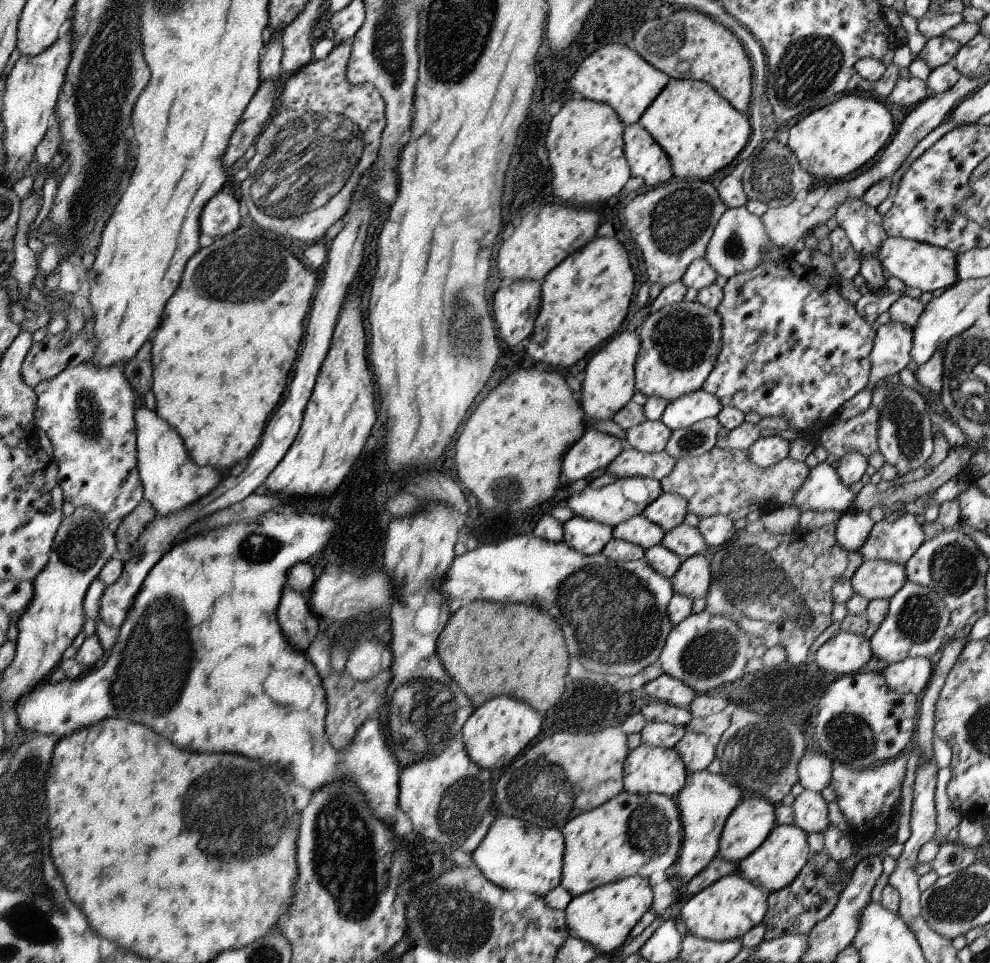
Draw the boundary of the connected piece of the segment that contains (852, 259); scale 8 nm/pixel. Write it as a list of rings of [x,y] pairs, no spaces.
[[[838,227],[831,232],[829,240],[831,245],[829,256],[834,261],[838,276],[840,279],[853,280],[860,271],[860,255],[855,252],[842,228]]]

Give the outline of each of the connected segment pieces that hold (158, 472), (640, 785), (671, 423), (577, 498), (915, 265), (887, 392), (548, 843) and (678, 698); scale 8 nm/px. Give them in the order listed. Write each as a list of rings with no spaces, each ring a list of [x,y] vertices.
[[[142,404],[135,415],[138,430],[139,478],[143,484],[143,499],[155,511],[158,517],[167,518],[185,510],[212,493],[222,476],[212,466],[197,466],[187,452],[183,439],[170,428],[155,410],[149,410]]]
[[[640,744],[629,750],[623,768],[623,788],[630,794],[658,793],[676,799],[687,782],[687,771],[681,757],[674,748],[662,748]]]
[[[699,389],[670,401],[661,422],[672,432],[690,427],[706,418],[717,417],[722,408],[722,404],[712,394]]]
[[[625,477],[598,489],[595,487],[586,487],[582,492],[572,494],[567,498],[566,502],[575,517],[583,517],[587,520],[614,528],[623,521],[641,515],[661,493],[663,493],[661,482],[657,479],[649,477]]]
[[[887,237],[877,253],[883,271],[899,279],[907,288],[919,288],[922,293],[948,289],[957,282],[956,256],[950,250],[899,237]]]
[[[880,383],[872,392],[871,406],[879,415],[877,426],[877,444],[885,462],[898,470],[898,476],[917,470],[928,462],[934,453],[934,424],[929,414],[927,400],[918,392],[904,385],[891,387]]]
[[[498,814],[482,842],[473,850],[474,864],[494,885],[504,890],[522,890],[545,898],[560,885],[565,840],[558,829],[536,829],[523,821]]]
[[[662,673],[660,678],[648,682],[644,688],[641,688],[641,693],[648,694],[650,698],[668,702],[674,707],[686,707],[694,701],[698,695],[693,689],[690,689],[682,680],[672,678],[666,673]]]

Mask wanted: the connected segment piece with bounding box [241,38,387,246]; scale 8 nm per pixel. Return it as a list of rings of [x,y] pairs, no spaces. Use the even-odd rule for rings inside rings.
[[[353,38],[336,45],[322,61],[311,61],[300,68],[285,85],[276,117],[260,134],[256,154],[247,162],[249,176],[242,182],[242,203],[248,208],[247,220],[261,230],[272,231],[283,239],[300,240],[310,246],[322,242],[330,227],[347,213],[353,191],[362,175],[370,172],[379,154],[387,117],[383,97],[372,84],[354,84],[347,78]]]

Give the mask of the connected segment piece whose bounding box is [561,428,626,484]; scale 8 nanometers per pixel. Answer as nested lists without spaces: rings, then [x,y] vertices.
[[[588,428],[578,442],[566,452],[561,475],[568,484],[587,479],[593,472],[607,468],[625,449],[626,442]]]

